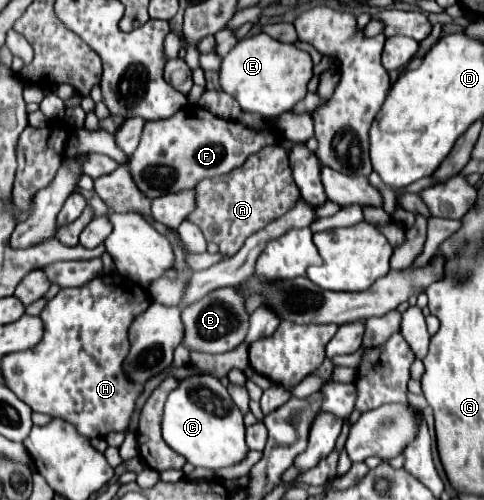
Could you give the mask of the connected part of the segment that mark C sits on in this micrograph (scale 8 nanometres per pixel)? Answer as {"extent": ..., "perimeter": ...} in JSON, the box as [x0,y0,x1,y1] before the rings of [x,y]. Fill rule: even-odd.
{"extent":[162,375,248,469],"perimeter":[[[192,375],[168,395],[162,419],[164,441],[194,467],[222,469],[246,459],[248,445],[244,441],[244,417],[232,403],[226,387],[210,375]]]}

